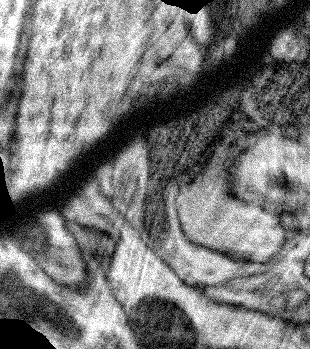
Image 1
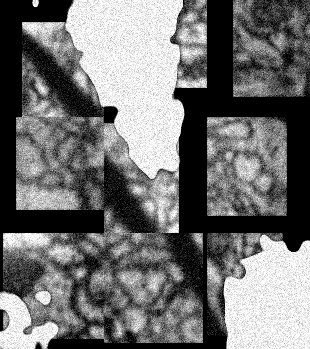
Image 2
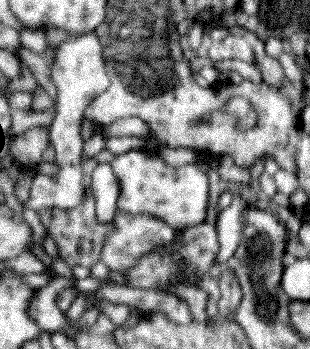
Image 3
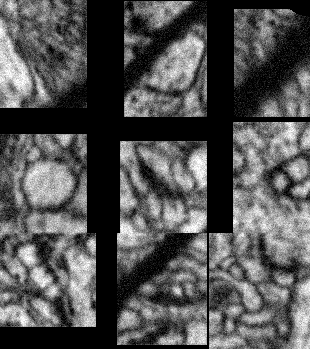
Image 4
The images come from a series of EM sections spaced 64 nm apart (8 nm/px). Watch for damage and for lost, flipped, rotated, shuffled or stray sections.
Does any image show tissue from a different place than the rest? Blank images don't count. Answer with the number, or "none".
1

